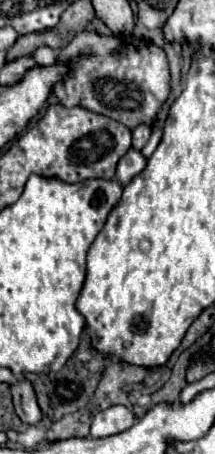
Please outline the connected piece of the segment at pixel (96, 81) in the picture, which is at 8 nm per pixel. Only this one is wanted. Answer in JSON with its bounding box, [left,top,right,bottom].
[52,31,170,129]

